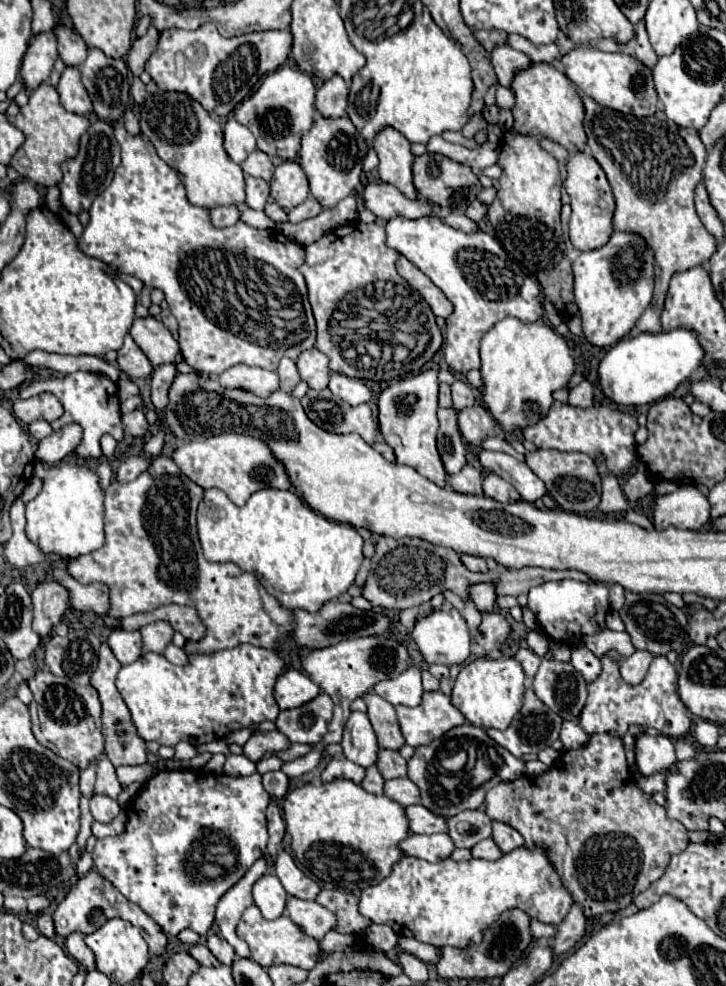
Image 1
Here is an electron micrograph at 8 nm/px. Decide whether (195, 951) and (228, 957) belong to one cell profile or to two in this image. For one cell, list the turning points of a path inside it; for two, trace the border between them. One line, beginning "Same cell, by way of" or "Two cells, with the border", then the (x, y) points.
Two cells, with the border (204, 941), (207, 944), (209, 951), (211, 951), (211, 953), (215, 955), (215, 957), (219, 960), (220, 964)

